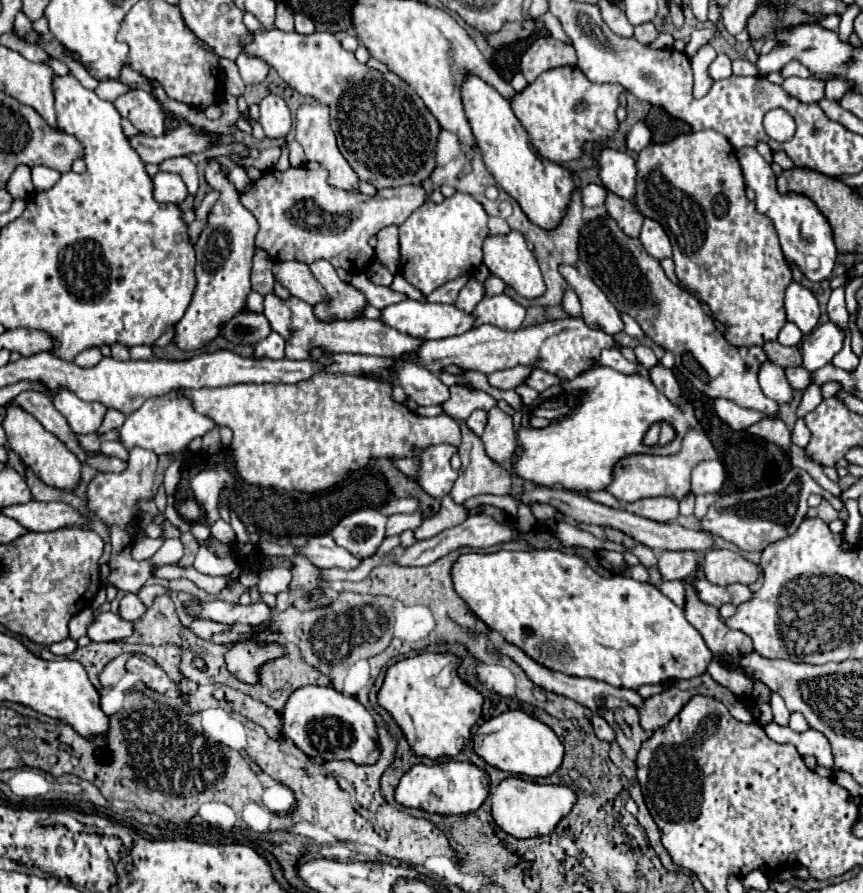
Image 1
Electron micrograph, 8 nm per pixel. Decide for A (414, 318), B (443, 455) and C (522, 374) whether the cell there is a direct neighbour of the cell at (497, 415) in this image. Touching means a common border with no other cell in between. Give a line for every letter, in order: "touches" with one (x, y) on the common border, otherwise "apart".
A: apart
B: apart
C: apart

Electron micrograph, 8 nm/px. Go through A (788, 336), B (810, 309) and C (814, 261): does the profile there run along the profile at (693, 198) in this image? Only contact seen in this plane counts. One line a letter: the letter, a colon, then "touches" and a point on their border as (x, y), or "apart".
A: touches (780, 330)
B: touches (783, 301)
C: touches (774, 231)

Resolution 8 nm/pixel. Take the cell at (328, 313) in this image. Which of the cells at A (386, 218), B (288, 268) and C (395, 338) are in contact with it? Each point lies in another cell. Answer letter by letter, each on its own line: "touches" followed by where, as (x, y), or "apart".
A: touches (325, 260)
B: touches (320, 285)
C: touches (331, 321)

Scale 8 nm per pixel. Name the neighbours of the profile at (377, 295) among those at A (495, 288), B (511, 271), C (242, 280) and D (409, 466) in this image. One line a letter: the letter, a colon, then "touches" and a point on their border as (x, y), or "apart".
A: apart
B: apart
C: apart
D: apart

